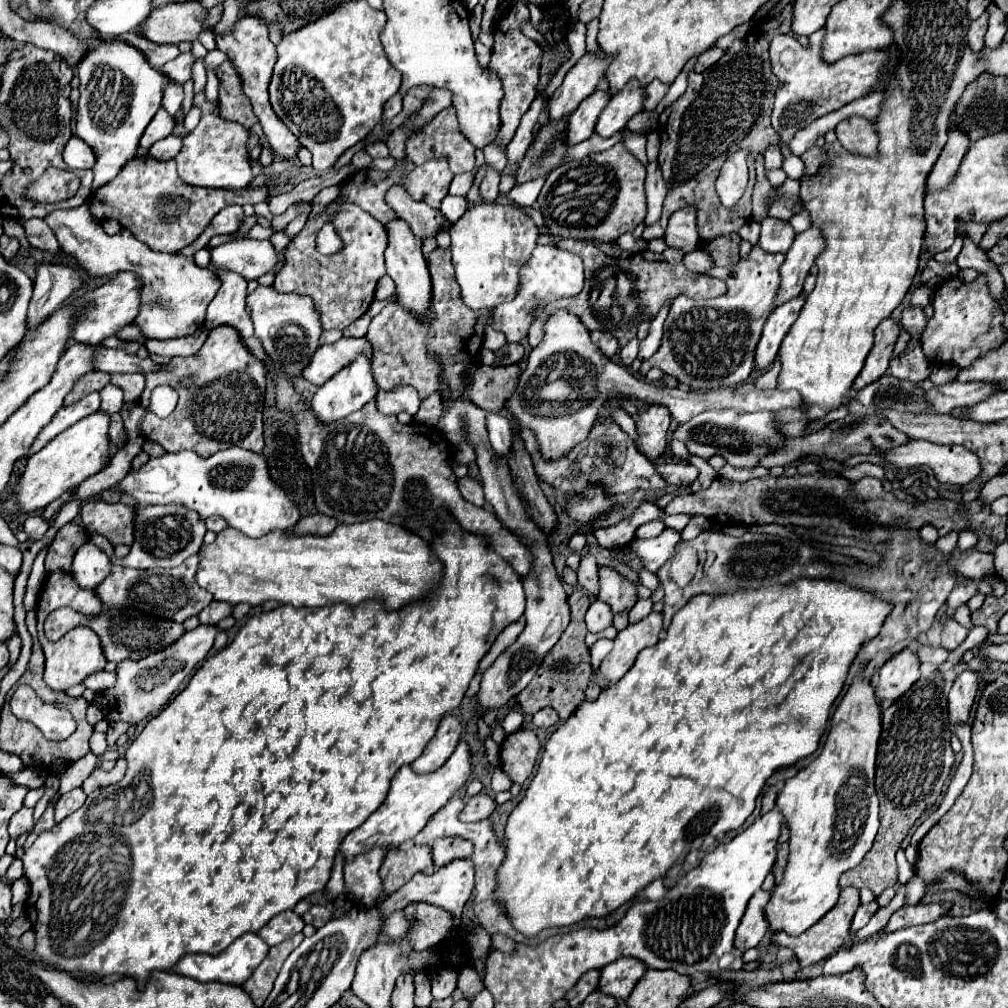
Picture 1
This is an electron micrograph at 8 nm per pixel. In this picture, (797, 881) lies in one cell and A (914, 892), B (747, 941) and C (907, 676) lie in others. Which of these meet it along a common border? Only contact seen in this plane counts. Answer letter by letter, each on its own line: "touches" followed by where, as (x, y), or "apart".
A: apart
B: touches (764, 912)
C: touches (876, 696)

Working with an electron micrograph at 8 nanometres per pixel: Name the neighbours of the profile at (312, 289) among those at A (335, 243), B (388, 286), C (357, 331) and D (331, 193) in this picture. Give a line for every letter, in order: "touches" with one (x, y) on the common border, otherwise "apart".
A: touches (336, 235)
B: touches (376, 286)
C: touches (354, 321)
D: touches (322, 211)

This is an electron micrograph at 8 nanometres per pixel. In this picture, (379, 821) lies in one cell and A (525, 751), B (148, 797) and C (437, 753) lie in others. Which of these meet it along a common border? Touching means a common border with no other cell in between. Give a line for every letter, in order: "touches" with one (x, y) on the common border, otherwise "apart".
A: apart
B: touches (378, 806)
C: touches (437, 767)

